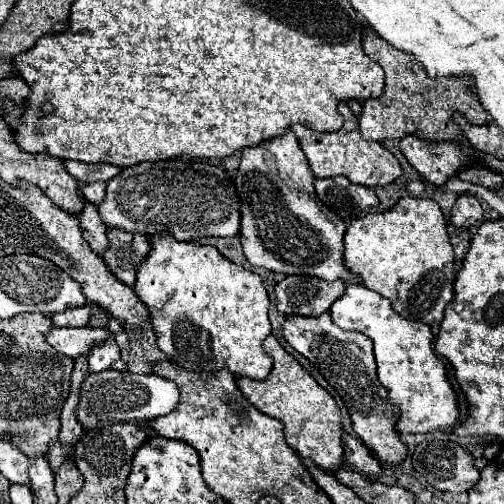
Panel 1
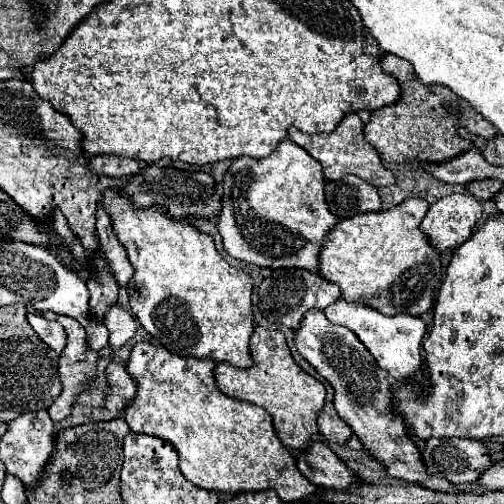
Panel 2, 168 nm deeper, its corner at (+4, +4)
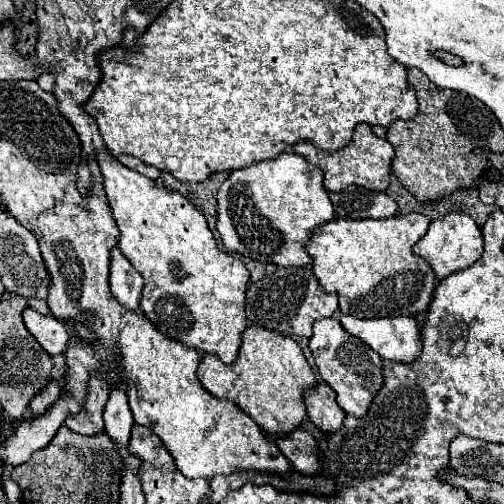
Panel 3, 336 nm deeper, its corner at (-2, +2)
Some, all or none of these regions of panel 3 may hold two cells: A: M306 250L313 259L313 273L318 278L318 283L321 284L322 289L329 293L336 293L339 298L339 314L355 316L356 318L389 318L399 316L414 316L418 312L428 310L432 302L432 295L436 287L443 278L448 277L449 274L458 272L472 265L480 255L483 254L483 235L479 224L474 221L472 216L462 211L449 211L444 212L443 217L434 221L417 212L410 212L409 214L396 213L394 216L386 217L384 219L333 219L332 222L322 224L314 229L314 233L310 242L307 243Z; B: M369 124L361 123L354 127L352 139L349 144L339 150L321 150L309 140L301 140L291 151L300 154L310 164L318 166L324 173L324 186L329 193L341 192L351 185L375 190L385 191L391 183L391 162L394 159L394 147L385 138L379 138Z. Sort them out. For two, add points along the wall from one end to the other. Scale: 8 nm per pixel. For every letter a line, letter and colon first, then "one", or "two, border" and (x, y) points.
A: two, border (431, 221), (425, 232), (411, 249), (427, 262), (439, 280)
B: one

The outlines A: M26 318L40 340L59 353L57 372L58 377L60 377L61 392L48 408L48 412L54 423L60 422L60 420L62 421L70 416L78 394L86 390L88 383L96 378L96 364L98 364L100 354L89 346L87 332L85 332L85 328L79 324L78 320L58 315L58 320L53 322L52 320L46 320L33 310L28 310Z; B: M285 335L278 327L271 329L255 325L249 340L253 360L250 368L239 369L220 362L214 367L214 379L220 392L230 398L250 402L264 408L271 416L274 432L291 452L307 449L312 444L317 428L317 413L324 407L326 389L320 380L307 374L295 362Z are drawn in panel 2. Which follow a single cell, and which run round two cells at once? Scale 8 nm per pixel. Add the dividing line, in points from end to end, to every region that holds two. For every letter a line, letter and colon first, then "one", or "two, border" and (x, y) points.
A: two, border (57, 321), (66, 334), (66, 342), (60, 353)
B: one

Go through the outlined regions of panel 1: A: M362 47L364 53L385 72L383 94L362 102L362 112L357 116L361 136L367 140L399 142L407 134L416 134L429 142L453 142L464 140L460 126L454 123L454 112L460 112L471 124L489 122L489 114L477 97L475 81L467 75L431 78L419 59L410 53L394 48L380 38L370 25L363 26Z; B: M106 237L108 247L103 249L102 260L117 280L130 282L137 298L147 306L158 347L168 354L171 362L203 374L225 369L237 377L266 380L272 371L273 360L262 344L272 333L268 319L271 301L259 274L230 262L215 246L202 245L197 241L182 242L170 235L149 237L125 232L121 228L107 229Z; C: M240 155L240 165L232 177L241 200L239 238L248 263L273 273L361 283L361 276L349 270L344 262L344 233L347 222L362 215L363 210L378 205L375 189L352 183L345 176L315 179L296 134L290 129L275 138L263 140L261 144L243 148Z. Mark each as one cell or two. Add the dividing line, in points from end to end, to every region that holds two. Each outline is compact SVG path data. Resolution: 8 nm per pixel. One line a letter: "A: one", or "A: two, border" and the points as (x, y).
A: one
B: two, border (150, 237), (150, 251), (137, 269), (133, 286)
C: two, border (315, 179), (314, 190), (317, 199), (346, 222)

